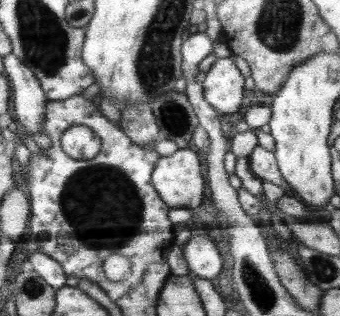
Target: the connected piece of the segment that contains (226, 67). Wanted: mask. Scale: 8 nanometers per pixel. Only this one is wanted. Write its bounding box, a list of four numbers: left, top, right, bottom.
[203,57,243,113]

